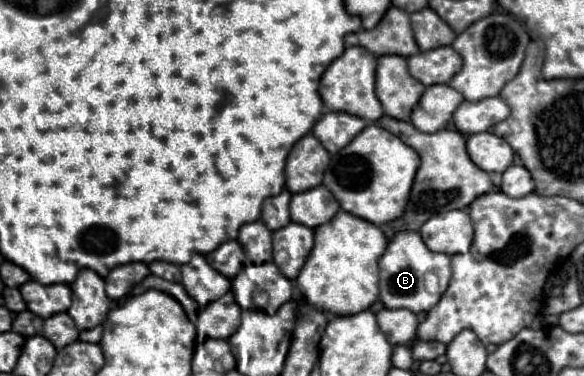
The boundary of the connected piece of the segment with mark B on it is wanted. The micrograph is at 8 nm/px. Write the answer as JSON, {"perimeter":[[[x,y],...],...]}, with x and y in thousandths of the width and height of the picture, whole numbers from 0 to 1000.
{"perimeter":[[[702,609],[682,614],[675,625],[675,636],[664,646],[661,673],[651,684],[647,705],[651,705],[651,801],[658,806],[658,816],[664,816],[664,822],[685,822],[685,816],[692,816],[692,822],[702,822],[709,832],[736,827],[750,806],[750,795],[753,795],[760,774],[764,774],[771,731],[774,731],[771,726],[771,678],[736,668],[726,652],[719,620],[716,614],[702,620]]]}

